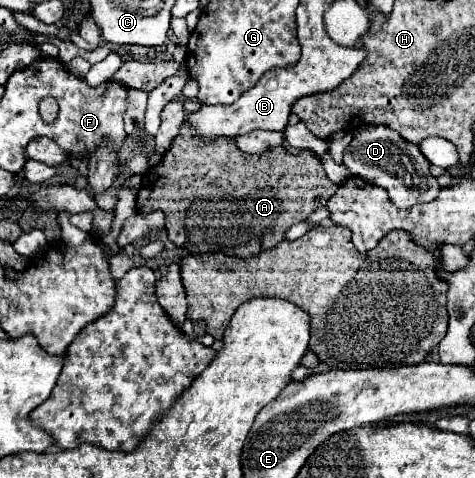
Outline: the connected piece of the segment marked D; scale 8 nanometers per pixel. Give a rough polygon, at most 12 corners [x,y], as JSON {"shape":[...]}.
{"shape":[[366,125],[344,151],[352,175],[400,209],[440,191],[420,145]]}

